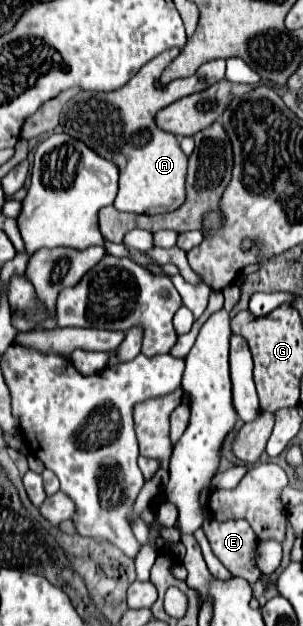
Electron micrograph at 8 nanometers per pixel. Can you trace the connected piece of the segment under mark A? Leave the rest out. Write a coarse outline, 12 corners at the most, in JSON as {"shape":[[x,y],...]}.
{"shape":[[177,47],[117,92],[79,90],[59,128],[119,166],[117,210],[185,202],[187,156],[153,116],[225,78],[159,86]]}

